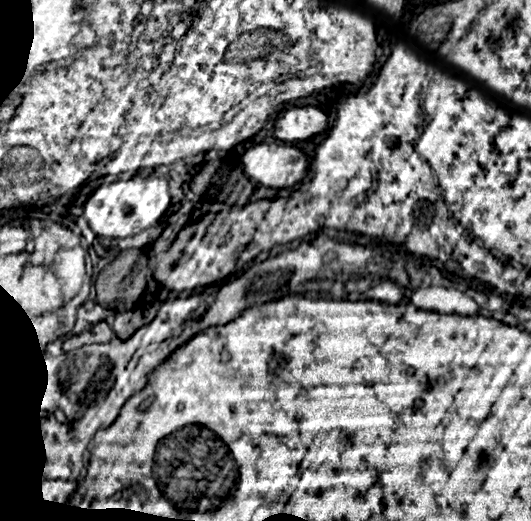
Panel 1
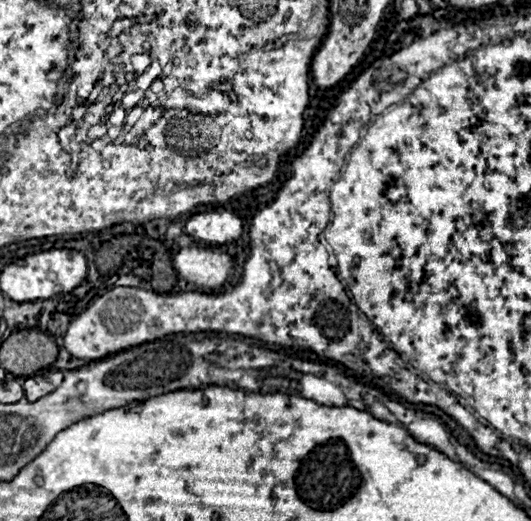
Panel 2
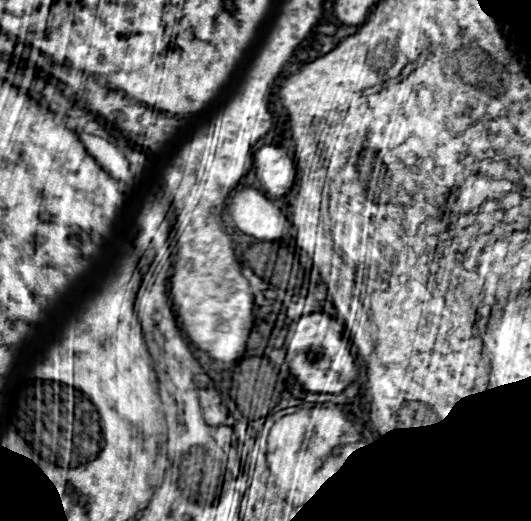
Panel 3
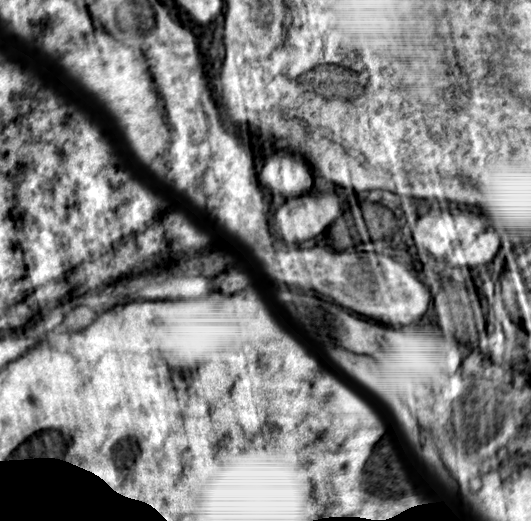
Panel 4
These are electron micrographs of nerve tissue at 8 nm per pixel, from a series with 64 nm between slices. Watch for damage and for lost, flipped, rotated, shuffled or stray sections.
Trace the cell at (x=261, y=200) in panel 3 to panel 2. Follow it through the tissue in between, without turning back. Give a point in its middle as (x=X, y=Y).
(x=208, y=269)

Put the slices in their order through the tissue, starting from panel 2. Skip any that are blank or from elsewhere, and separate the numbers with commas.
2, 4, 1, 3

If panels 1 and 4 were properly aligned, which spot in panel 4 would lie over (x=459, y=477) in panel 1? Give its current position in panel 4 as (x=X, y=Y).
(x=149, y=467)

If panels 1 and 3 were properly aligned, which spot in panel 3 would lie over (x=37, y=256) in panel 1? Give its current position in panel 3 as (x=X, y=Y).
(x=322, y=449)

